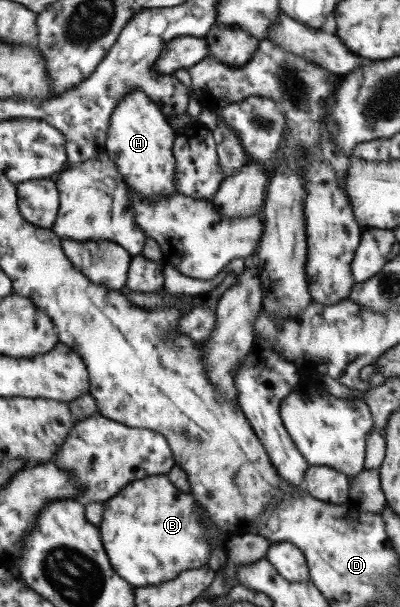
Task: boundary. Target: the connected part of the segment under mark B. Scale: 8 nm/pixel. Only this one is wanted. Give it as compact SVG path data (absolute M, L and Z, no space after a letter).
M166 474L130 481L103 504L102 518L98 525L100 540L111 568L129 585L135 588L157 586L175 580L183 571L207 566L212 547L208 544L208 531L203 530L200 522L202 509L190 493L180 492L169 483Z

